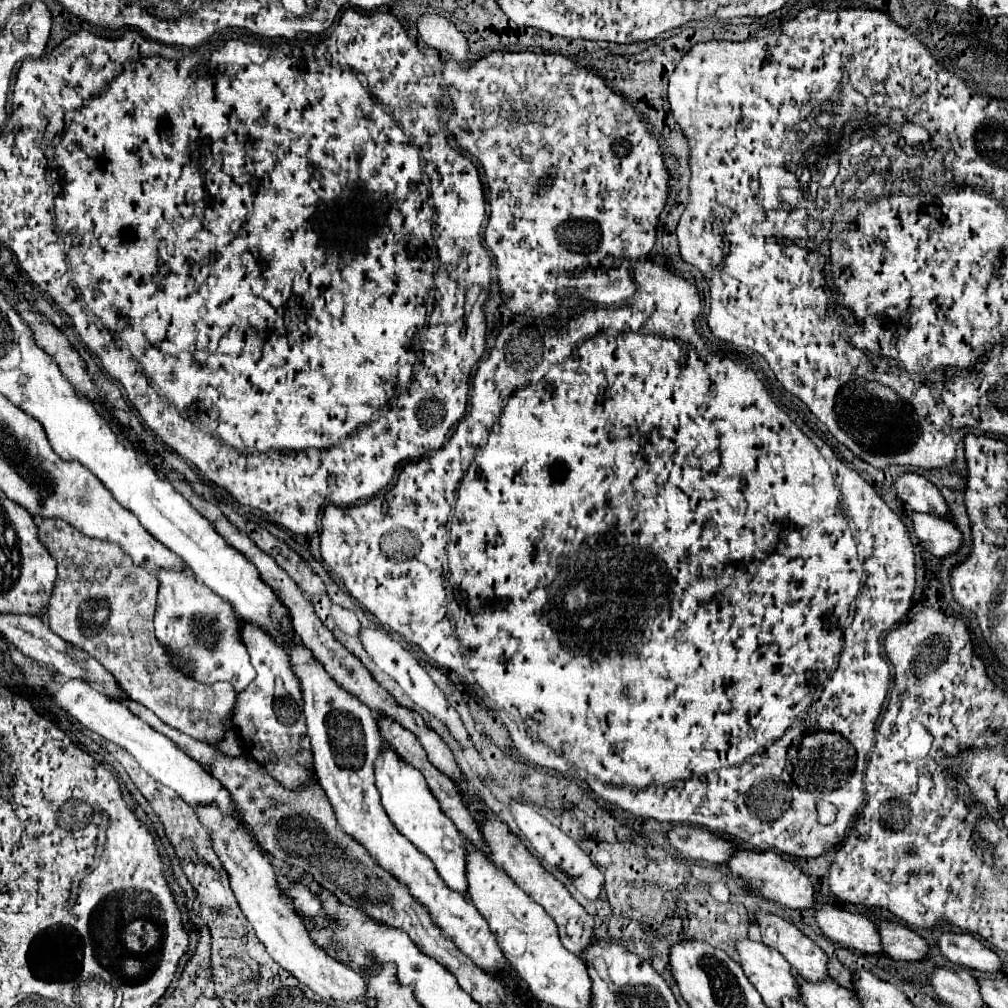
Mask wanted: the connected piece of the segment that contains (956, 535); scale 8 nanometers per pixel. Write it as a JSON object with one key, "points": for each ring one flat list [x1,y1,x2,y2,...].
{"points":[[912,513,912,525,914,525,916,537,920,539,922,547,936,557,954,553,962,543,960,531,946,517]]}

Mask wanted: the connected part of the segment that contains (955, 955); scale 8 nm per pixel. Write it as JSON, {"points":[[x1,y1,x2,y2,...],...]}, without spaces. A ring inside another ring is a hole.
{"points":[[944,931,936,939,936,947,940,953,958,965,966,965,978,971,998,971,1002,967,1000,957,996,951,984,947,974,935,970,933,954,933,954,931]]}

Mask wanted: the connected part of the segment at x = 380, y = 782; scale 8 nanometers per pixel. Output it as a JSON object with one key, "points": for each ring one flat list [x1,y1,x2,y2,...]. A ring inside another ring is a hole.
{"points":[[382,743,380,757,374,763,374,773,376,773,376,787,382,795,382,805,390,821,396,825,396,829,404,837,408,837,418,851,422,851,434,861,438,875,444,879,444,883,450,889,468,897,464,837,454,827,454,823,444,815,444,811,440,811,438,799,430,795,430,787,426,787,426,779,422,779,420,771,416,767,410,767,410,763,402,763,394,747,390,747,388,743]]}

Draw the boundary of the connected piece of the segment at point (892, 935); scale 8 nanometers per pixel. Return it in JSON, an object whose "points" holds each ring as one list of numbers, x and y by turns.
{"points":[[880,919,876,923,878,927,878,935,880,935,880,945,884,949,884,953,888,953,892,959,922,959,928,953,928,943,914,933,912,929,908,929,902,923,896,921,888,921,888,919]]}

